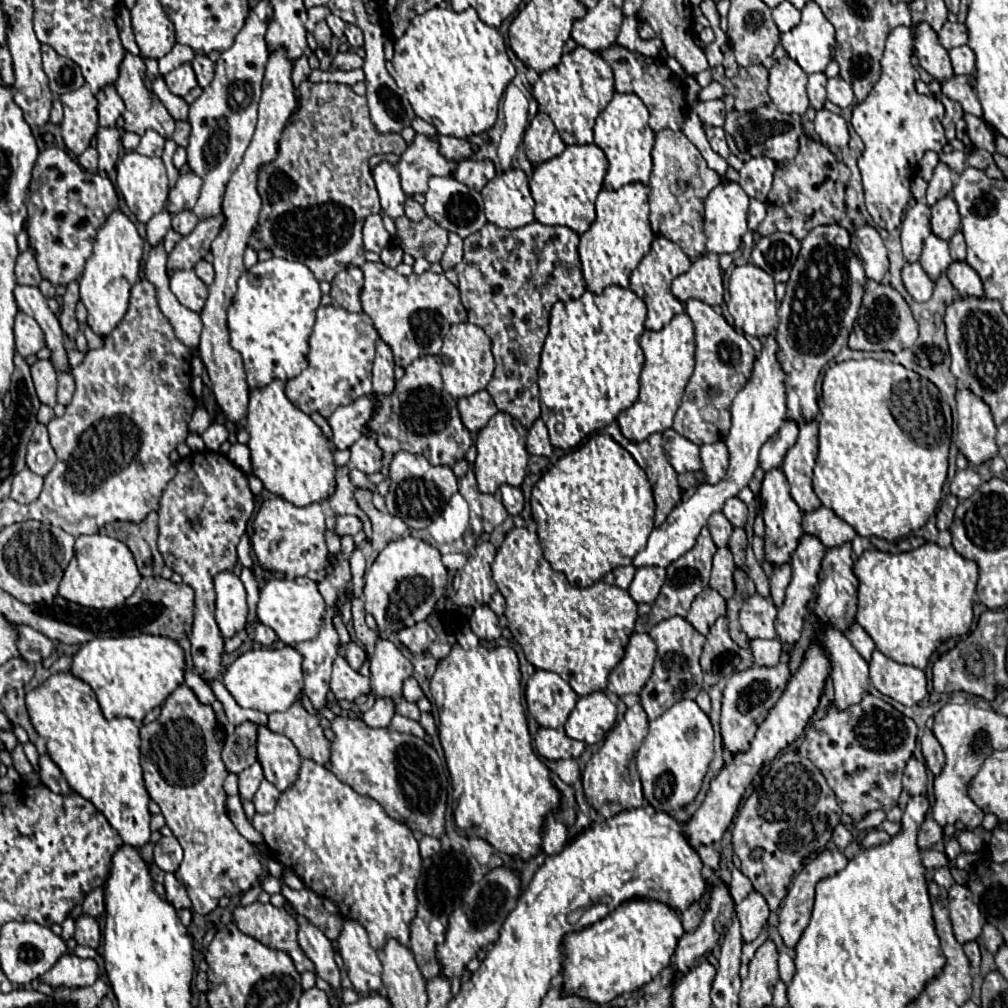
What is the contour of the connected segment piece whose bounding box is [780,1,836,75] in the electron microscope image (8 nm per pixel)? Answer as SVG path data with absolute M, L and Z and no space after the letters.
M814 1L802 9L802 21L792 31L782 35L782 47L804 69L804 73L822 73L832 61L834 25L822 15Z

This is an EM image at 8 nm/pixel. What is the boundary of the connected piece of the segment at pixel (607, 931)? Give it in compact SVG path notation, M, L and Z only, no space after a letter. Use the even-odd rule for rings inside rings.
M630 899L602 921L564 939L564 989L566 995L586 997L594 1003L610 1003L622 993L636 991L650 983L670 965L684 927L678 911L660 901Z

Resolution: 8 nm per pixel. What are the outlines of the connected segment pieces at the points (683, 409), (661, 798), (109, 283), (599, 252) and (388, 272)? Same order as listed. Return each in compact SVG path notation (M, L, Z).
M690 299L686 303L686 313L694 323L695 367L672 429L696 445L724 441L730 429L730 405L752 377L756 351L746 337L730 327L726 319L710 305Z
M682 699L664 715L650 721L650 733L636 753L636 769L642 779L646 801L660 811L688 805L700 791L702 779L714 757L714 729L708 715L692 699Z
M112 211L100 225L94 241L92 257L84 265L80 277L80 301L88 309L88 325L98 335L108 335L124 317L130 297L130 287L138 281L140 259L144 253L144 241L140 239L134 223L120 211Z
M630 183L618 191L602 189L596 199L596 221L580 237L578 245L588 291L602 293L608 285L628 287L630 273L650 251L652 239L654 233L648 221L648 187L642 183Z
M366 263L364 287L360 293L362 311L370 315L380 339L392 349L394 363L406 369L414 359L438 355L442 339L452 325L468 321L468 313L460 303L460 293L444 275L424 271L422 275L398 275L384 263Z

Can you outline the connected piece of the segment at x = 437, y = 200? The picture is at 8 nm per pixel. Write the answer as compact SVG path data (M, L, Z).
M452 175L448 177L432 177L430 179L430 189L426 191L426 203L424 203L424 209L426 209L426 215L436 221L440 227L444 227L446 231L452 231L452 233L458 233L462 239L480 231L484 225L486 225L486 217L484 217L484 211L482 211L482 197L478 191L458 183Z

